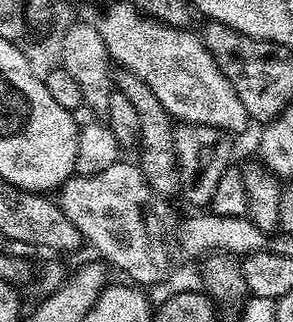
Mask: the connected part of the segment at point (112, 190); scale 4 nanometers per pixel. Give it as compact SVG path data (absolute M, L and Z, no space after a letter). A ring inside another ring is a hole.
M121 160L97 174L76 174L60 185L58 201L62 212L80 230L81 239L97 250L109 267L121 270L125 279L149 288L172 270L172 261L181 254L196 258L213 252L237 256L265 249L266 235L247 216L218 216L204 212L201 218L188 218L184 226L168 214L167 201L157 200L135 161ZM156 201L156 202L155 202Z

